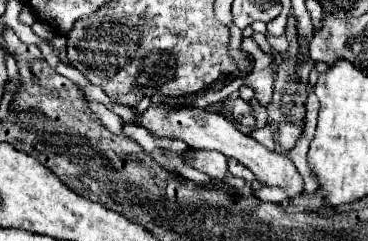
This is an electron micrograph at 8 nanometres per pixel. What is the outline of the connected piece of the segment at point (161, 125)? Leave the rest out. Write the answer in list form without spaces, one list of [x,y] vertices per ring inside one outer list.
[[[150,105],[150,109],[146,109],[146,113],[138,115],[138,123],[144,125],[156,137],[176,137],[194,149],[214,149],[226,157],[234,157],[244,167],[248,167],[256,175],[256,181],[260,181],[262,185],[284,189],[290,201],[304,193],[304,181],[302,181],[300,173],[296,171],[294,163],[286,155],[268,151],[264,145],[260,145],[250,135],[242,135],[234,123],[226,121],[218,113],[206,113],[204,109],[198,109],[198,107],[166,109],[164,105]]]

